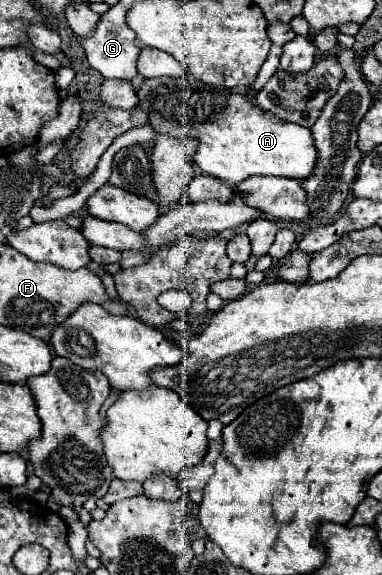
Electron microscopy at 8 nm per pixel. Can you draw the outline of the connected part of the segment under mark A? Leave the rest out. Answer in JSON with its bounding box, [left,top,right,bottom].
[137,74,317,186]

